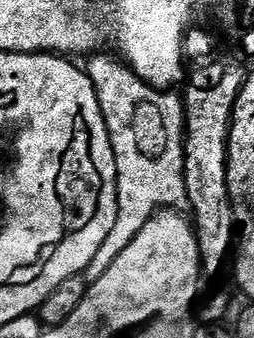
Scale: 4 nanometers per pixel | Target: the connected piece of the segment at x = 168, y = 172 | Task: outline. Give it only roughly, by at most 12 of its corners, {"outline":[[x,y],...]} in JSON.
{"outline":[[122,60],[85,72],[115,156],[101,279],[161,209],[187,199],[185,105]]}

